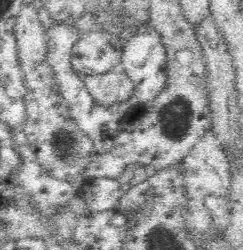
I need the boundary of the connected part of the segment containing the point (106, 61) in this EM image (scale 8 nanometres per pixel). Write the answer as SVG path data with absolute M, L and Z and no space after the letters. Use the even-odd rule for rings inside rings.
M112 31L83 33L72 49L72 67L86 75L100 75L122 67L123 42Z

